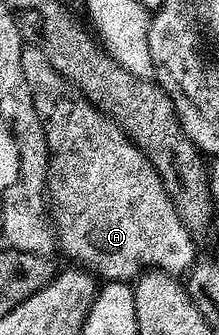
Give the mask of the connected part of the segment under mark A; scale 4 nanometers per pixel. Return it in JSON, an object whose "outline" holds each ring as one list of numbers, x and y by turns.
{"outline":[[26,45,23,76,27,76,27,88,31,88,31,100,49,145,47,198,51,203,51,221,59,250,74,258,78,267,110,282,129,282,146,268,166,270,174,276,184,275,195,261,195,238,177,214,163,180,149,163,148,156,122,132,117,123,94,108,62,74,55,72,39,48]]}

